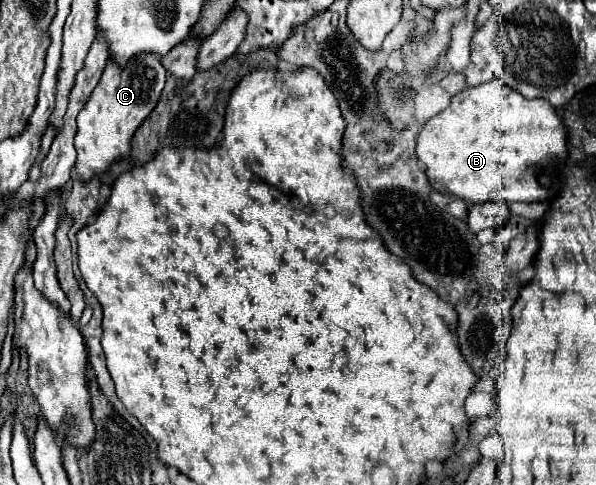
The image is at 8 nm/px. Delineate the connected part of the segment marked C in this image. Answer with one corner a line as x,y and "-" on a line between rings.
139,55
123,69
115,67
113,61
107,63
99,85
93,89
83,111
77,115
75,177
79,181
91,181
95,175
105,173
115,161
129,155
131,137
145,117
155,109
165,85
165,77
167,71
161,67
157,55

